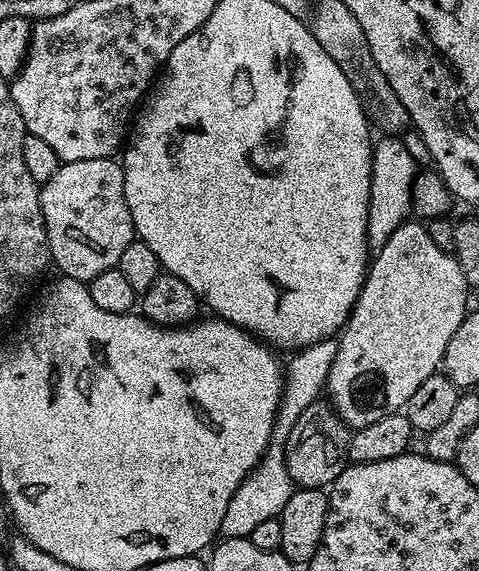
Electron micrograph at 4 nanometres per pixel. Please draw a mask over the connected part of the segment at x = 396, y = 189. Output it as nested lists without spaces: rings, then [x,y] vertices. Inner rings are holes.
[[[381,136],[373,143],[371,160],[371,196],[367,208],[367,244],[370,251],[376,252],[387,244],[387,239],[395,228],[399,228],[410,217],[412,206],[413,181],[419,173],[419,166],[413,154],[401,143],[397,136]]]

